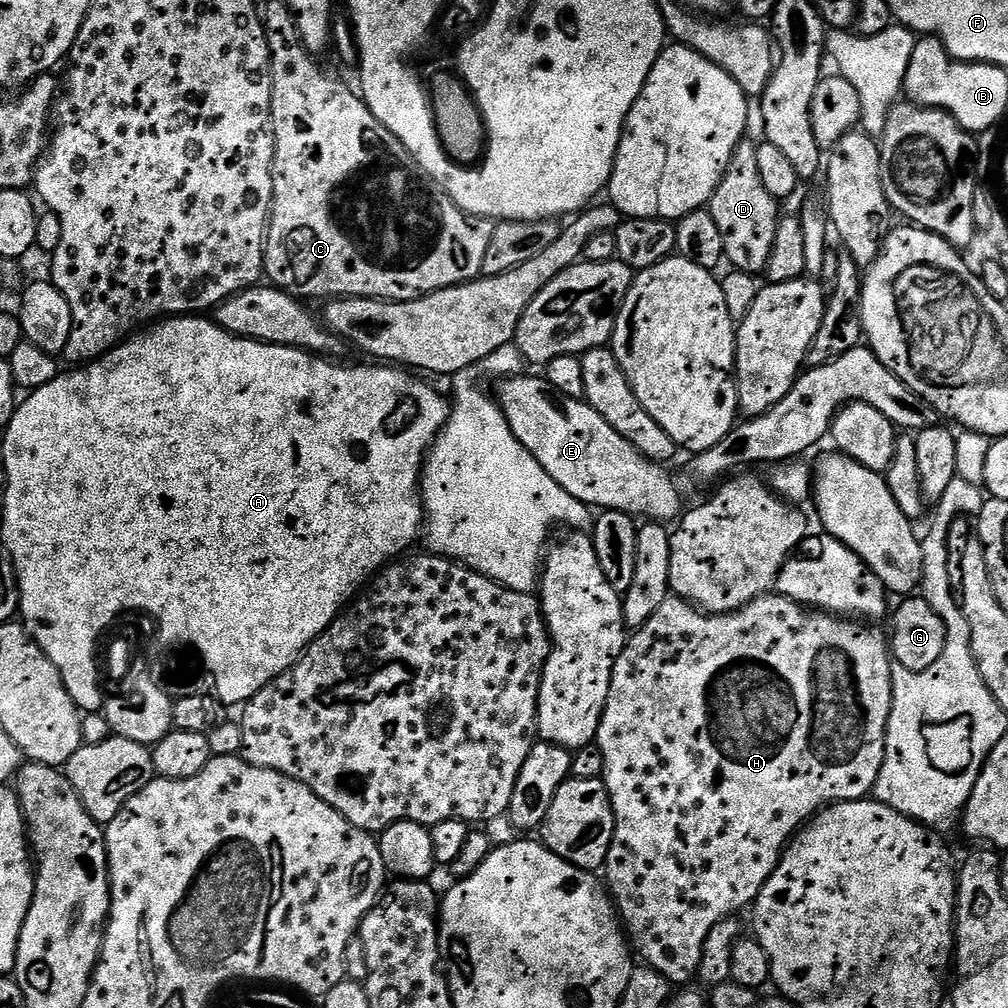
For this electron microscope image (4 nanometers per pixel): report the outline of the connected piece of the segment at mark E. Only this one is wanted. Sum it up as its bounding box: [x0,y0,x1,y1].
[498,375,681,522]

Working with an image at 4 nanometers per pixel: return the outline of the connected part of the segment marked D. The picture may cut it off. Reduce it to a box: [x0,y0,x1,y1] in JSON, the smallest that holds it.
[710,140,782,274]

